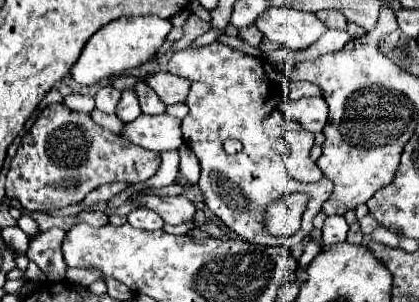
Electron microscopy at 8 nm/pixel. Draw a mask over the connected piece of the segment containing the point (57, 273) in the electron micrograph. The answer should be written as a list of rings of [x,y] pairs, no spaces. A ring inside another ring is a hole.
[[[51,228],[47,232],[41,232],[31,238],[27,258],[35,262],[41,272],[45,274],[47,282],[61,282],[65,280],[65,262],[61,254],[61,242],[63,242],[65,230]]]

